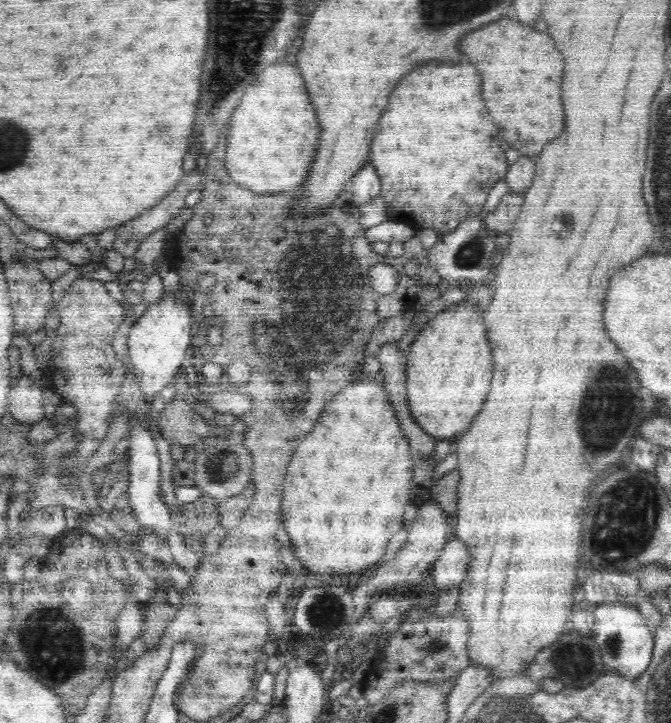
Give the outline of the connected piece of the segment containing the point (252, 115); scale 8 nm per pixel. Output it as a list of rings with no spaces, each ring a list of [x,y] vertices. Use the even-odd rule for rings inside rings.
[[[278,62],[268,66],[242,96],[238,108],[232,114],[230,130],[226,130],[227,147],[225,148],[225,159],[229,177],[239,185],[248,187],[256,194],[275,195],[278,192],[296,192],[310,168],[312,156],[316,152],[320,126],[316,122],[314,108],[308,100],[304,80],[300,76],[300,70],[292,66],[290,62]]]

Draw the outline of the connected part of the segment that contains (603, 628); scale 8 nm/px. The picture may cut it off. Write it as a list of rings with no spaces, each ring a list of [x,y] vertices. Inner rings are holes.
[[[604,603],[593,611],[591,637],[602,655],[606,672],[615,672],[624,679],[636,680],[646,672],[653,656],[654,634],[634,604]]]

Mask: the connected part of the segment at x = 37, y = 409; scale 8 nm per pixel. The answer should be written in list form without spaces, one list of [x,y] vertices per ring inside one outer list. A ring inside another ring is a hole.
[[[26,375],[13,379],[8,394],[7,412],[17,421],[30,425],[44,419],[43,405],[47,400],[34,379]]]

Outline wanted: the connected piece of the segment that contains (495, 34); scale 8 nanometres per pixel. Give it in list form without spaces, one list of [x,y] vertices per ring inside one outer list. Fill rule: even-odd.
[[[502,18],[464,36],[460,48],[482,76],[482,98],[490,116],[500,126],[502,144],[515,148],[521,155],[538,156],[544,144],[564,130],[560,100],[564,60],[554,48],[554,40],[518,20]],[[494,102],[502,104],[494,106]]]

